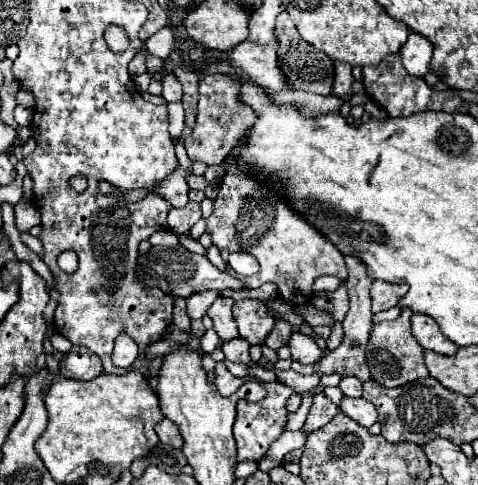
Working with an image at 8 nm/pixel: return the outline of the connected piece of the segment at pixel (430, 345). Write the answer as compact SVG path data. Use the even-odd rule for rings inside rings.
M420 313L412 315L412 333L424 349L430 349L434 353L454 355L458 351L458 347L442 335L442 331L438 329L438 325L432 317L426 317Z

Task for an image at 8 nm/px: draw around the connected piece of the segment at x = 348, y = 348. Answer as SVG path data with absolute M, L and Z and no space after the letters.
M346 257L346 265L348 265L348 279L346 279L346 289L348 289L348 297L350 297L350 311L346 315L346 319L342 321L344 327L344 339L342 343L326 353L326 357L318 363L318 365L302 365L301 363L292 363L292 369L296 373L302 375L310 375L310 373L318 373L322 375L330 375L330 373L338 373L340 377L356 377L362 383L366 383L370 379L370 371L366 367L366 357L364 357L364 347L370 335L370 327L372 327L372 311L370 311L370 277L366 277L366 265L362 265L362 261L354 259L354 257Z

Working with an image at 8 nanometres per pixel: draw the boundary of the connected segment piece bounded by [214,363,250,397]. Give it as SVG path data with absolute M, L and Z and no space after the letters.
M216 363L214 373L214 385L216 385L218 393L223 397L229 397L233 393L236 393L242 383L246 383L246 381L250 379L250 377L234 377L234 375L224 367L224 363Z

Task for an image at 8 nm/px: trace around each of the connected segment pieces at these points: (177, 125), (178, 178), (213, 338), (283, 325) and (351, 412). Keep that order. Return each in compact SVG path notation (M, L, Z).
M168 103L170 111L170 137L176 139L184 131L184 109L180 103Z
M176 167L172 175L168 175L164 181L160 181L154 191L164 197L172 207L186 205L188 203L188 185L186 185L186 171L182 167Z
M213 328L206 330L204 335L199 337L199 340L201 343L201 350L205 353L212 353L217 345L222 343L222 340L218 337Z
M276 321L270 337L264 341L266 347L270 347L270 349L276 351L276 349L280 349L282 345L286 345L288 339L290 339L290 329L292 329L290 323L286 323L286 321Z
M344 397L338 403L338 409L348 415L350 419L354 419L356 423L360 423L362 427L370 427L376 423L376 409L374 405L370 405L370 401L366 399L352 399L352 397Z

